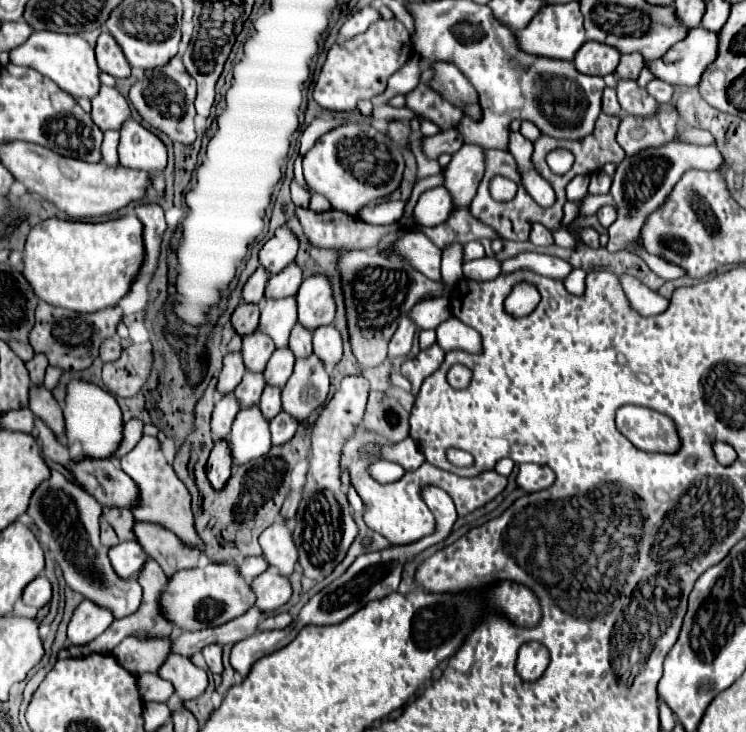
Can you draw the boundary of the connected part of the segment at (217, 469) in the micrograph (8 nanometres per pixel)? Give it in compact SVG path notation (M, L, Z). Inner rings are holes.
M215 440L215 446L207 462L207 478L215 490L221 490L225 486L225 482L231 476L231 468L233 468L233 458L229 456L229 442Z

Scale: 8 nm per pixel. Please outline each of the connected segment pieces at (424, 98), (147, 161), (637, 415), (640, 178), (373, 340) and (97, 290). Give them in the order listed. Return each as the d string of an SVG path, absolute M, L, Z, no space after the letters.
M419 84L413 92L407 94L407 108L415 110L421 118L433 120L441 130L455 128L463 118L461 108L447 102L429 84Z
M129 118L121 126L119 164L131 170L145 172L163 170L167 166L167 148L155 134Z
M623 406L617 410L617 430L639 450L673 454L681 440L673 420L661 412L643 406Z
M673 142L665 144L661 148L647 148L645 152L639 152L637 156L627 156L613 176L611 196L617 202L617 220L609 228L609 252L621 252L621 250L633 250L639 240L639 230L645 222L645 218L659 208L681 174L689 168L699 170L719 170L723 166L723 156L715 146L697 146L697 144L683 144Z
M341 252L339 266L343 276L347 322L351 330L351 346L355 346L355 358L363 368L379 366L387 358L387 344L395 334L403 314L407 314L423 298L423 294L437 294L441 290L441 284L427 280L421 272L417 272L409 264L403 264L403 260L387 258L377 252Z
M137 216L105 222L49 218L29 232L23 276L43 302L89 314L111 308L129 294L143 260L143 224Z

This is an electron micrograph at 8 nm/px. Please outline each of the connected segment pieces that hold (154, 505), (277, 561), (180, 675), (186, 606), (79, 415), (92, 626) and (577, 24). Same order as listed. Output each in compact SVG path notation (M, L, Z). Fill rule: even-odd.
M143 436L137 442L137 446L129 454L125 454L121 458L121 470L135 480L135 484L137 484L137 488L141 492L141 504L137 508L131 508L133 518L139 520L139 522L163 524L165 528L175 532L181 538L181 542L203 550L201 538L197 536L197 530L195 530L195 524L193 524L191 496L189 496L185 484L175 476L173 468L169 466L169 464L173 464L176 446L173 446L173 441L170 438L167 438L163 443L162 450L163 452L161 452L161 446L159 446L157 438Z
M283 518L269 526L261 536L259 544L263 548L269 568L275 568L281 576L291 576L297 562L297 548L291 538L291 530Z
M171 654L159 668L159 676L173 684L175 694L187 702L199 698L207 688L207 672L197 668L189 658Z
M197 566L189 570L181 570L173 574L167 582L167 586L161 592L159 608L161 614L167 616L169 622L173 622L177 628L185 632L195 632L203 628L221 626L241 614L245 614L255 602L255 596L251 592L251 580L245 580L235 566Z
M83 380L69 382L63 416L65 416L67 446L73 446L75 442L79 442L83 448L83 454L89 458L99 458L99 460L109 458L123 438L123 416L117 400L107 390L91 382L83 382Z
M83 600L69 622L69 632L67 632L69 644L73 646L89 644L99 634L103 634L111 622L113 614L109 610L97 608L97 604L93 604L91 600Z
M567 2L567 4L549 4L541 8L541 12L531 20L531 24L517 32L517 44L523 52L547 56L547 58L559 58L559 60L573 60L575 52L585 44L585 28L583 28L583 16L579 10L579 2Z

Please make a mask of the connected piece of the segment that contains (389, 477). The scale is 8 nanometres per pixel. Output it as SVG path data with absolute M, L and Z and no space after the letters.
M379 460L379 462L375 462L375 464L369 468L369 472L371 472L371 476L373 476L375 480L379 480L379 482L383 482L383 484L387 484L387 482L397 482L397 480L405 474L405 470L403 470L397 462L389 462L389 460Z

